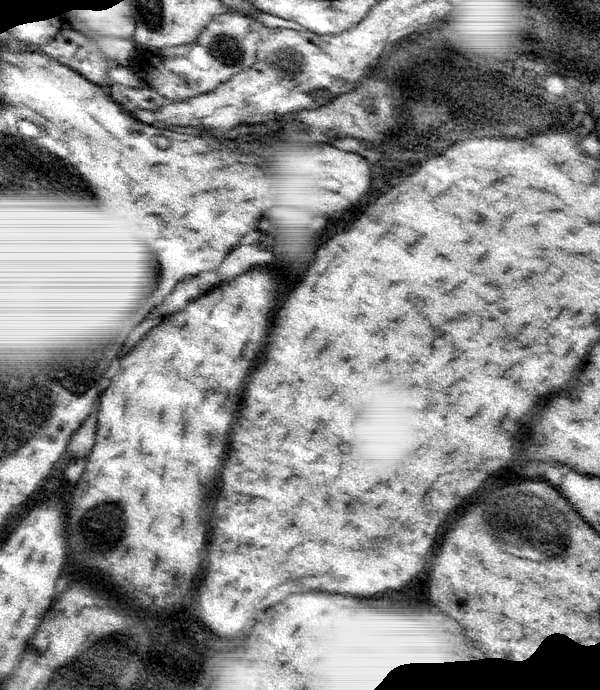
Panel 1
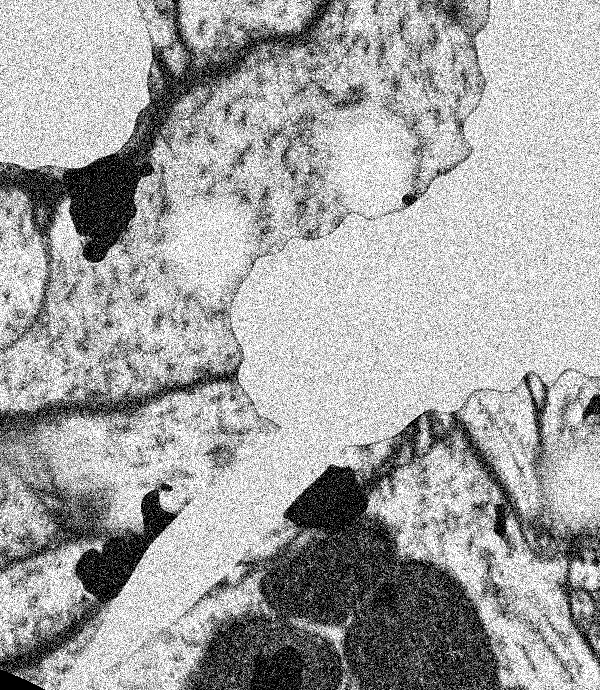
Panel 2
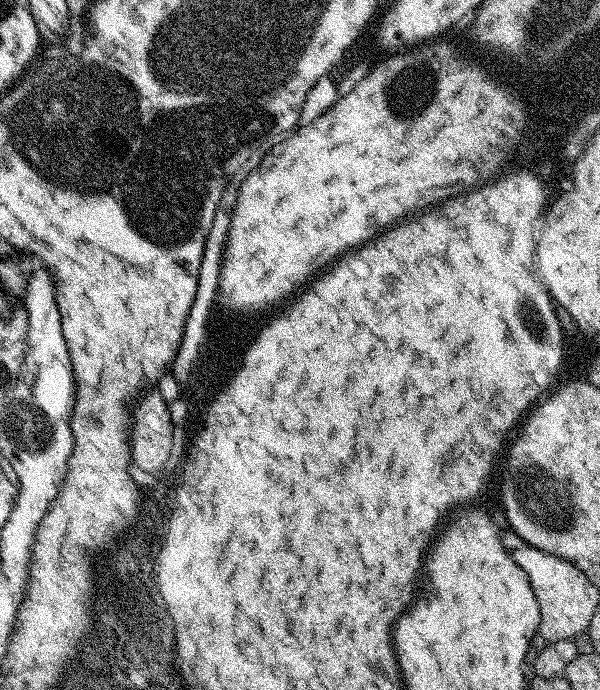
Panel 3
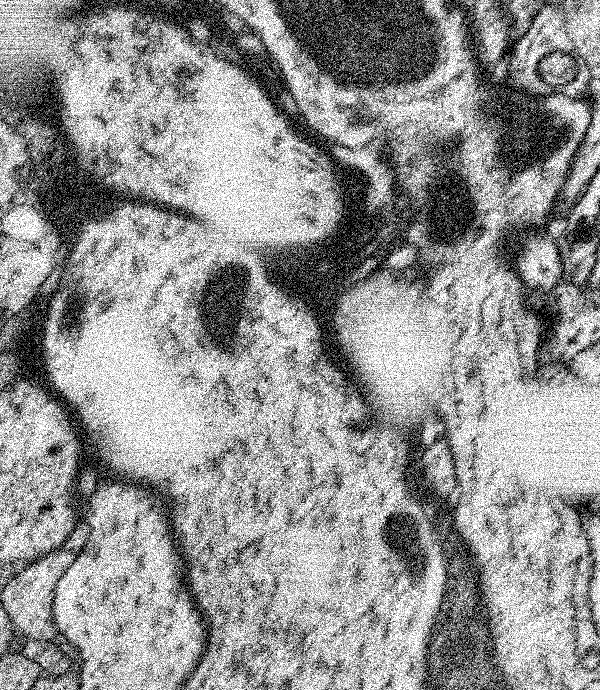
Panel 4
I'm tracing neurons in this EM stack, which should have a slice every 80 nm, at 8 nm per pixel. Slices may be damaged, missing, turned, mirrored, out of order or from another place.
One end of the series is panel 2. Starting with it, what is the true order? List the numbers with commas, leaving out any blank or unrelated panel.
2, 1, 3, 4

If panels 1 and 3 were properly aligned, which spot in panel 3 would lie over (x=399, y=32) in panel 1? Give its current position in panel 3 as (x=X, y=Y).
(x=36, y=542)

